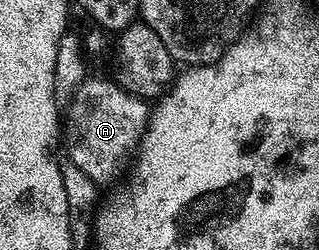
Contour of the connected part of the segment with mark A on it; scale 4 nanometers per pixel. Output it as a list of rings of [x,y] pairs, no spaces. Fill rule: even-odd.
[[[87,77],[69,100],[70,112],[64,115],[64,151],[69,162],[76,164],[97,185],[110,183],[122,170],[127,170],[132,156],[147,127],[150,126],[151,104],[131,95],[113,78]],[[67,135],[67,139],[66,139]]]

